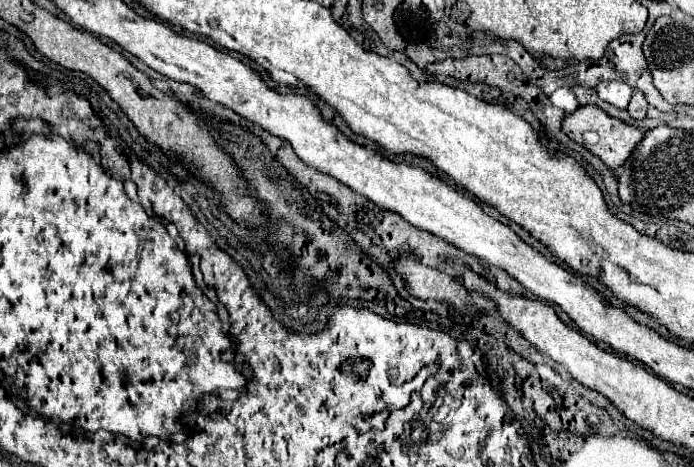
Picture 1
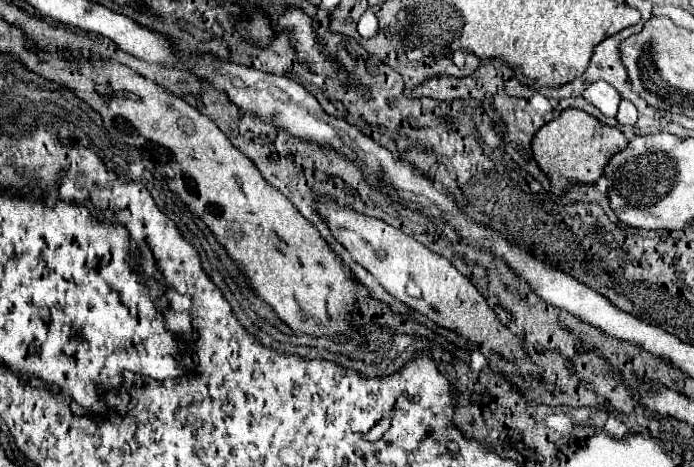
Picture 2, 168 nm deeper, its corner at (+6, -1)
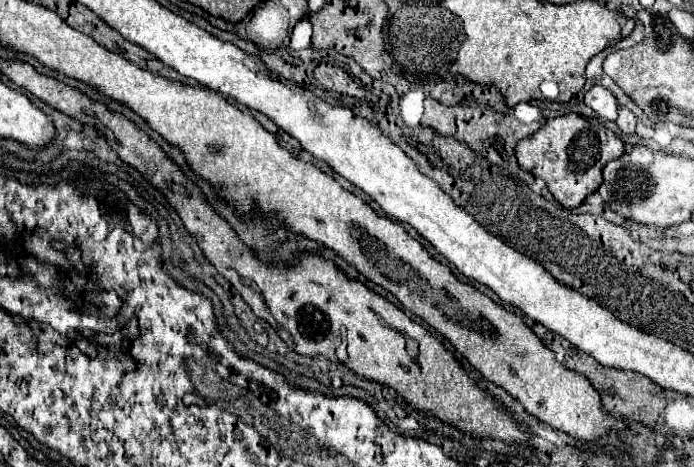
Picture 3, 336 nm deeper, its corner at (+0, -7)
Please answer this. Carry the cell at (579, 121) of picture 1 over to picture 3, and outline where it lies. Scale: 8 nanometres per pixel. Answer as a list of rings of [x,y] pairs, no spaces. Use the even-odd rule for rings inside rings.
[[[564,114],[546,120],[532,136],[526,136],[516,144],[516,160],[520,168],[534,178],[542,178],[552,196],[564,208],[576,208],[584,198],[596,192],[602,184],[602,168],[624,154],[624,142],[614,136],[598,118],[586,118],[580,114]]]

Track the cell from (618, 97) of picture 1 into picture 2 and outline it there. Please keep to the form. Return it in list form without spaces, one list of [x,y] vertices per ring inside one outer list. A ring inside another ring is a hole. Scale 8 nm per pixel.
[[[598,80],[586,88],[582,94],[590,104],[594,104],[604,116],[616,116],[618,104],[620,104],[620,94],[604,80]]]

